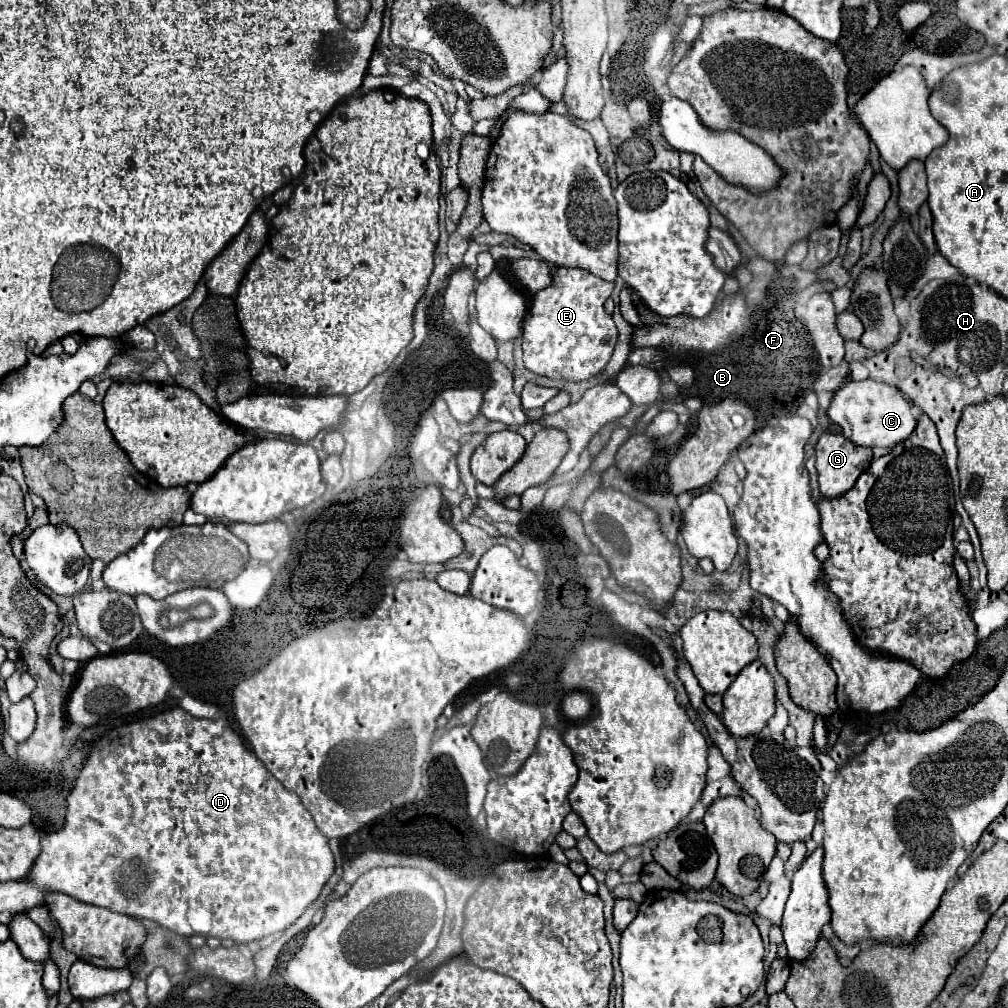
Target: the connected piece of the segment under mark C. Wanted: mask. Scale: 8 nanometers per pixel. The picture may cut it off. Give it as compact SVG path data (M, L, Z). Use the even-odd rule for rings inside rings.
M850 380L846 382L832 398L828 408L828 416L834 424L842 428L842 434L850 438L858 446L886 446L894 448L898 442L904 442L916 428L918 420L912 414L912 406L904 398L904 394L888 384L880 384L876 380Z

